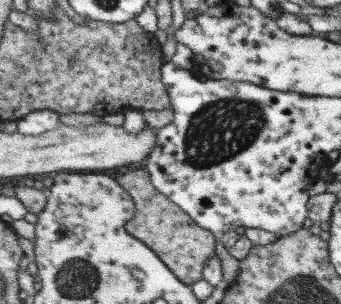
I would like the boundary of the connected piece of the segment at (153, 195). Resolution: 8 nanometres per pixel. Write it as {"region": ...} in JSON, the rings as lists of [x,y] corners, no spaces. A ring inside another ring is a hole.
{"region":[[[144,167],[118,176],[121,185],[135,197],[139,215],[131,223],[131,231],[139,235],[139,239],[150,244],[155,251],[173,269],[183,283],[192,285],[202,279],[202,271],[215,253],[215,235],[207,228],[201,227],[182,207],[171,201],[158,187],[155,187],[150,172]]]}

